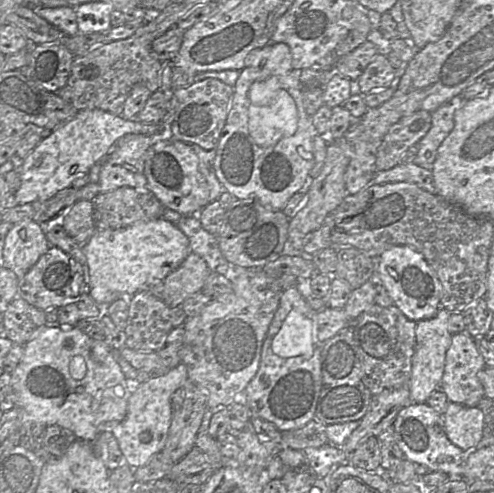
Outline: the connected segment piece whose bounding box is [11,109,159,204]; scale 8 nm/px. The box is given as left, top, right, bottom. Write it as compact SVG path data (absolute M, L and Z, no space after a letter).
M84 109L52 130L24 159L19 172L21 185L11 195L11 203L25 204L45 201L59 191L71 187L73 181L87 174L93 165L101 161L114 147L114 144L127 134L154 135L159 124L142 123L136 119L125 119L101 109Z

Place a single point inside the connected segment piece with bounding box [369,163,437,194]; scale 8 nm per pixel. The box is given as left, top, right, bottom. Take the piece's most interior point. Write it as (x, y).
(411, 173)

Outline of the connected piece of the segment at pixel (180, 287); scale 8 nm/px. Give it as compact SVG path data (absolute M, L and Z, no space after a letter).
M191 252L183 263L164 279L164 303L172 308L199 293L211 270L203 258Z

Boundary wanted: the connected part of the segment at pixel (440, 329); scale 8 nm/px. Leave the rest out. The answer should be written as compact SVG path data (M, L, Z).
M440 307L436 316L416 323L416 345L412 357L409 380L410 398L413 403L424 404L434 391L440 388L446 361L446 353L451 345L452 334L448 329L450 312Z

